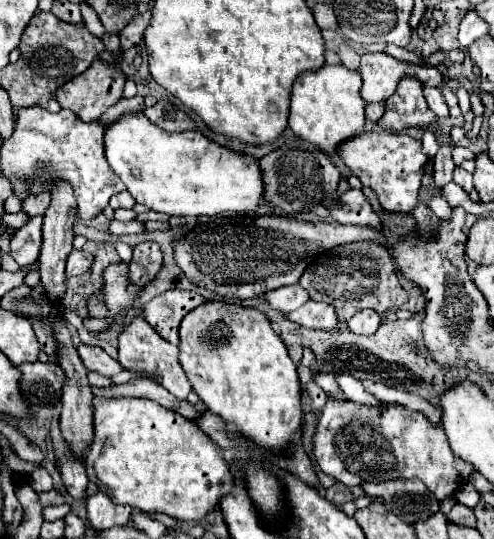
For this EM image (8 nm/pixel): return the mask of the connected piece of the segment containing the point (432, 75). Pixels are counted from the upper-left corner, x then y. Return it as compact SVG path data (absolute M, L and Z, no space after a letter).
M363 54L359 74L363 78L361 98L371 102L385 102L397 88L397 82L405 76L415 76L423 84L437 88L441 84L441 74L437 68L421 68L415 64L407 64L391 58L389 54Z

